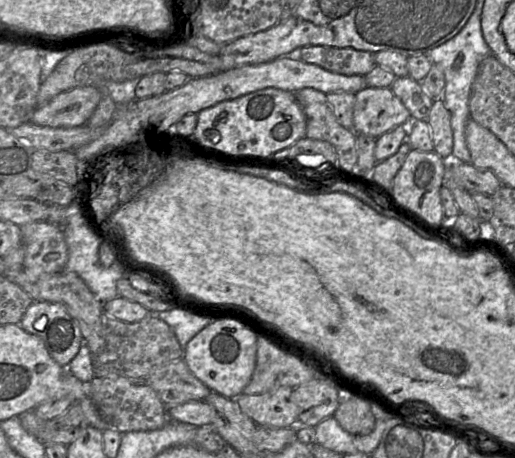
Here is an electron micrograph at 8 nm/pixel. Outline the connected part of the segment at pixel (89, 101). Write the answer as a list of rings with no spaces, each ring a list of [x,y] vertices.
[[[75,87],[37,107],[30,122],[53,128],[82,126],[91,117],[100,100],[101,91],[97,87]]]

